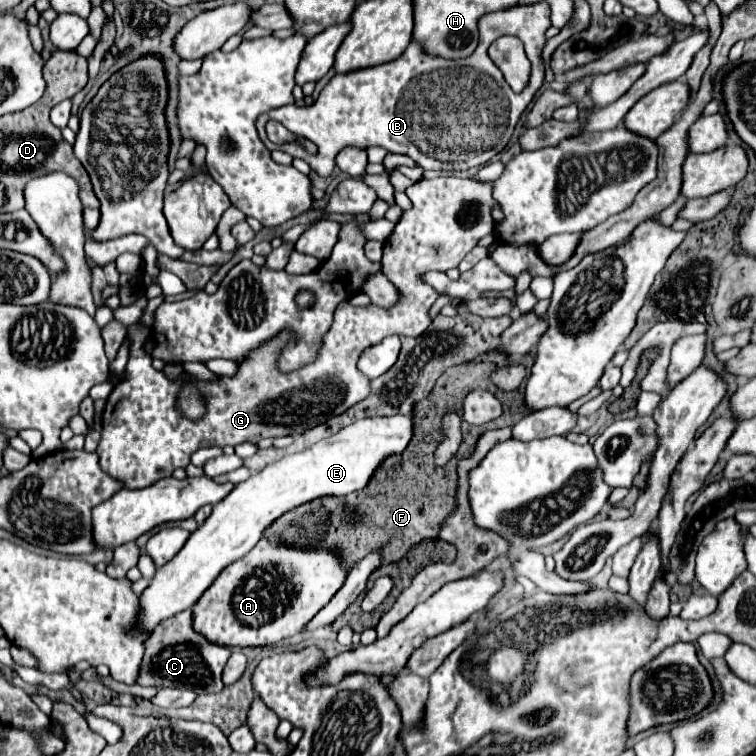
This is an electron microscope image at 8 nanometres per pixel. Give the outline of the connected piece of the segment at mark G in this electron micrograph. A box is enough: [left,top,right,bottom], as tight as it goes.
[97,175,499,489]

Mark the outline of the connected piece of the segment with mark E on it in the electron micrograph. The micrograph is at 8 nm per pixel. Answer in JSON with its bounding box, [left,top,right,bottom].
[141,415,413,631]

